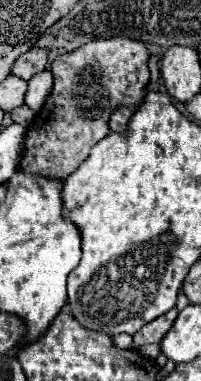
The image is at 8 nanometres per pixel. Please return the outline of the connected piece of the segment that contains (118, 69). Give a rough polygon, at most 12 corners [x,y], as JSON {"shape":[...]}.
{"shape":[[130,38],[58,56],[24,172],[72,174],[136,108],[150,52]]}

